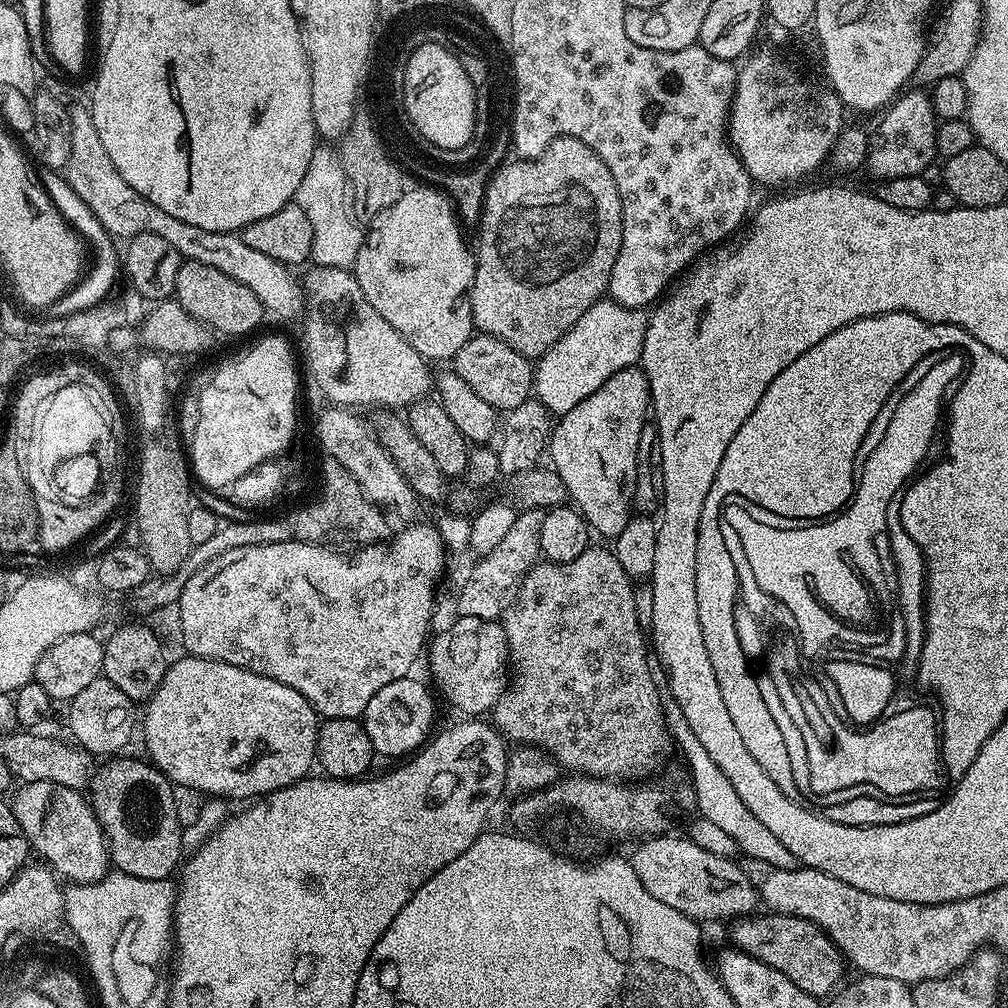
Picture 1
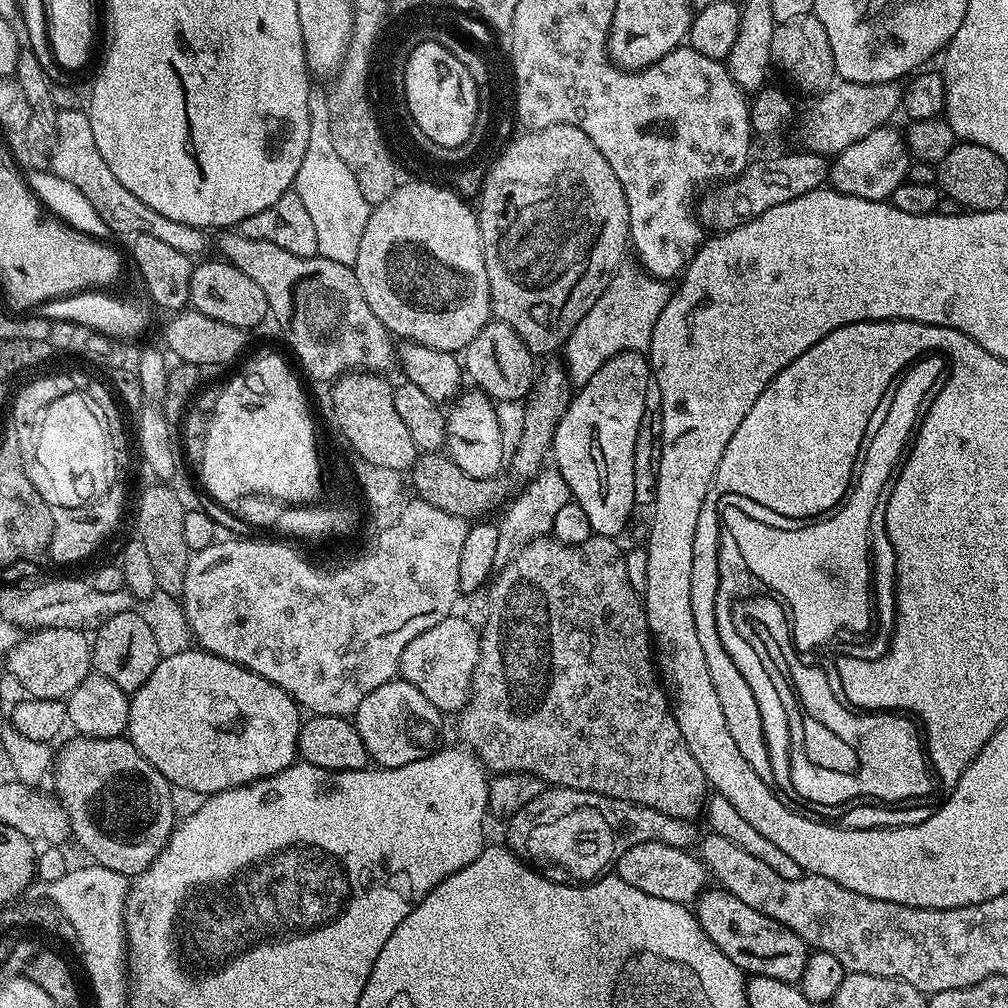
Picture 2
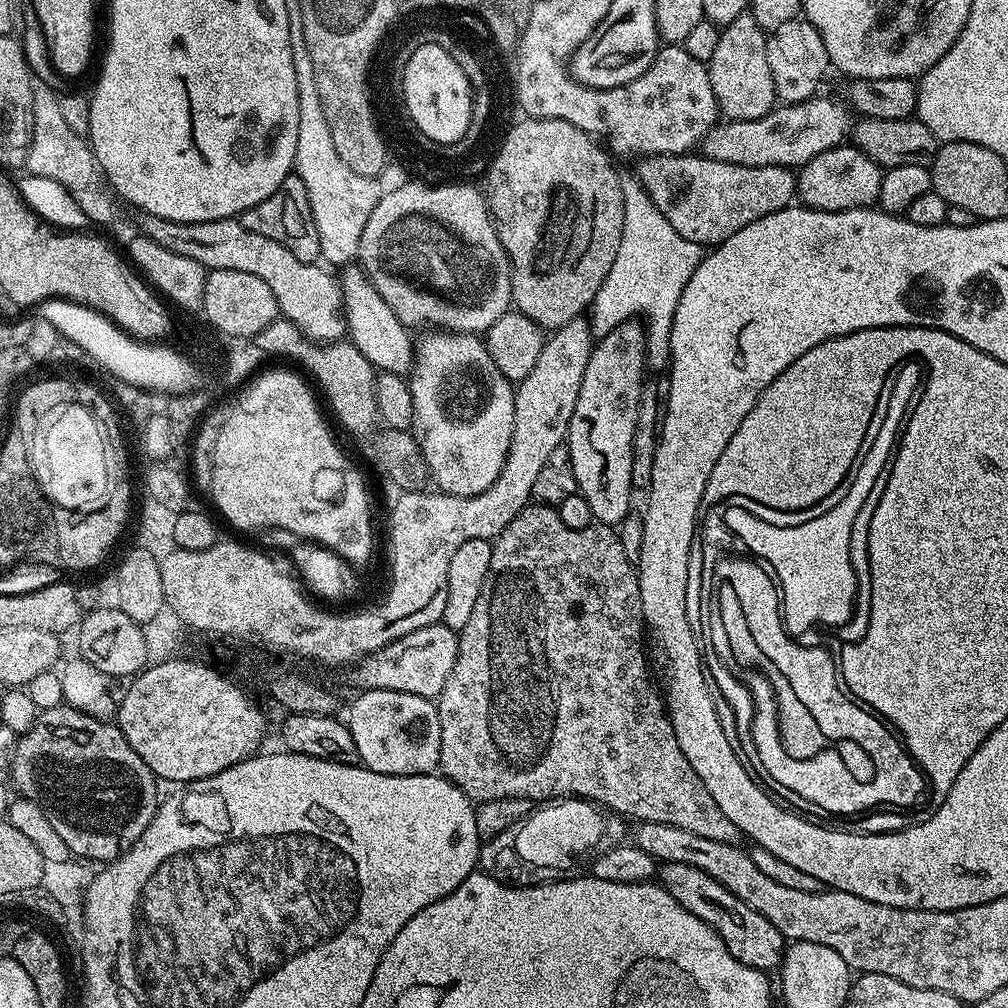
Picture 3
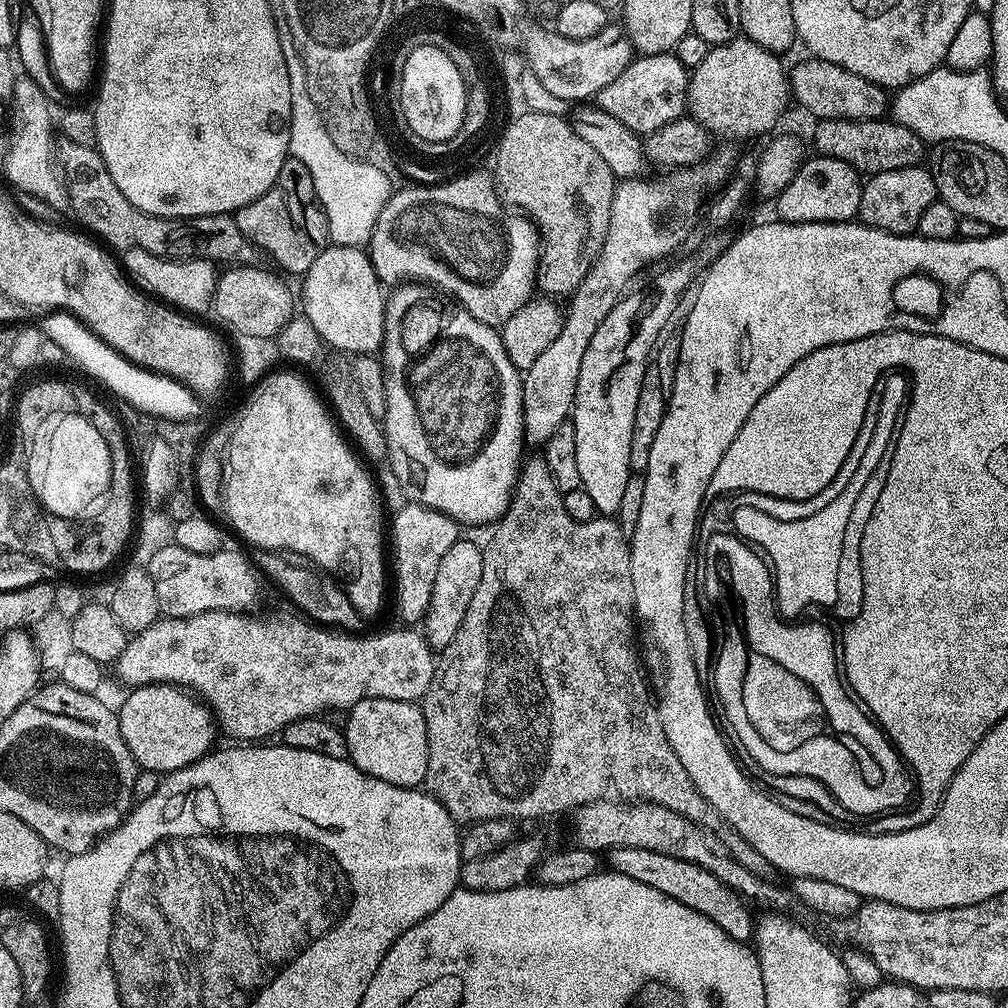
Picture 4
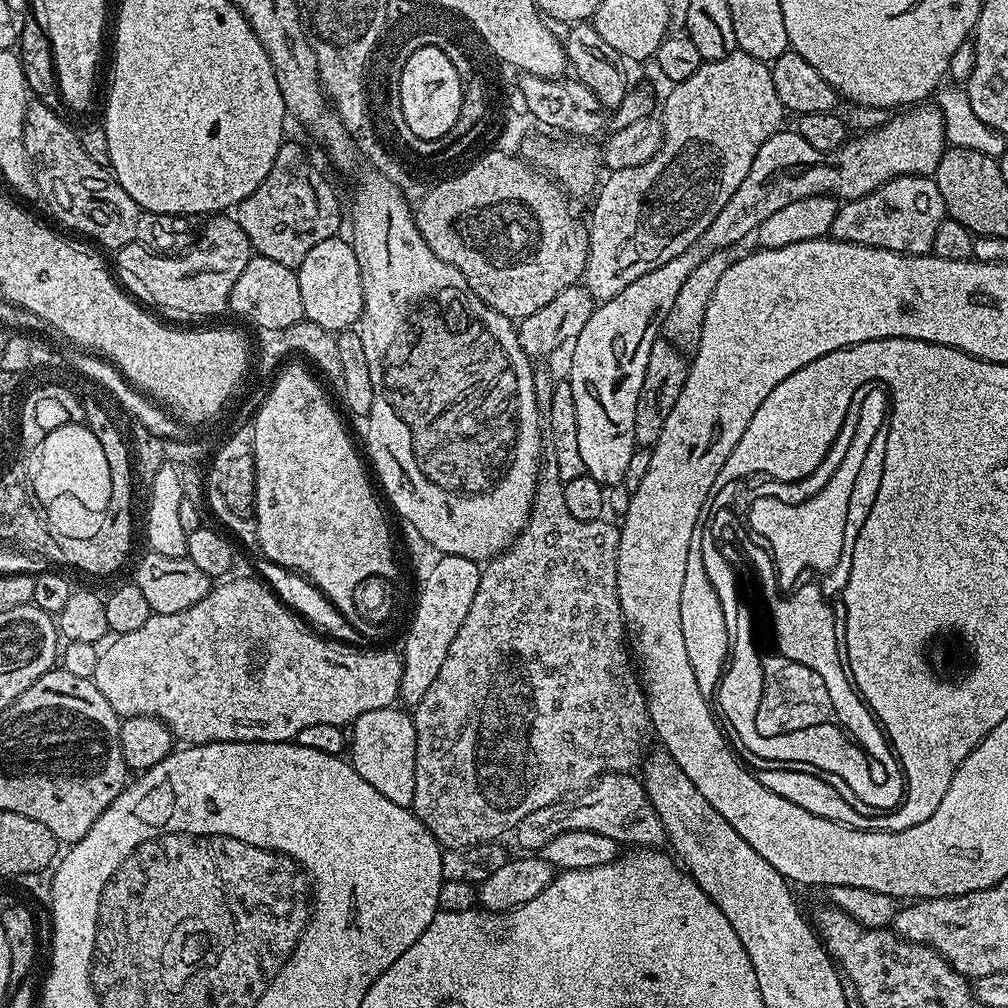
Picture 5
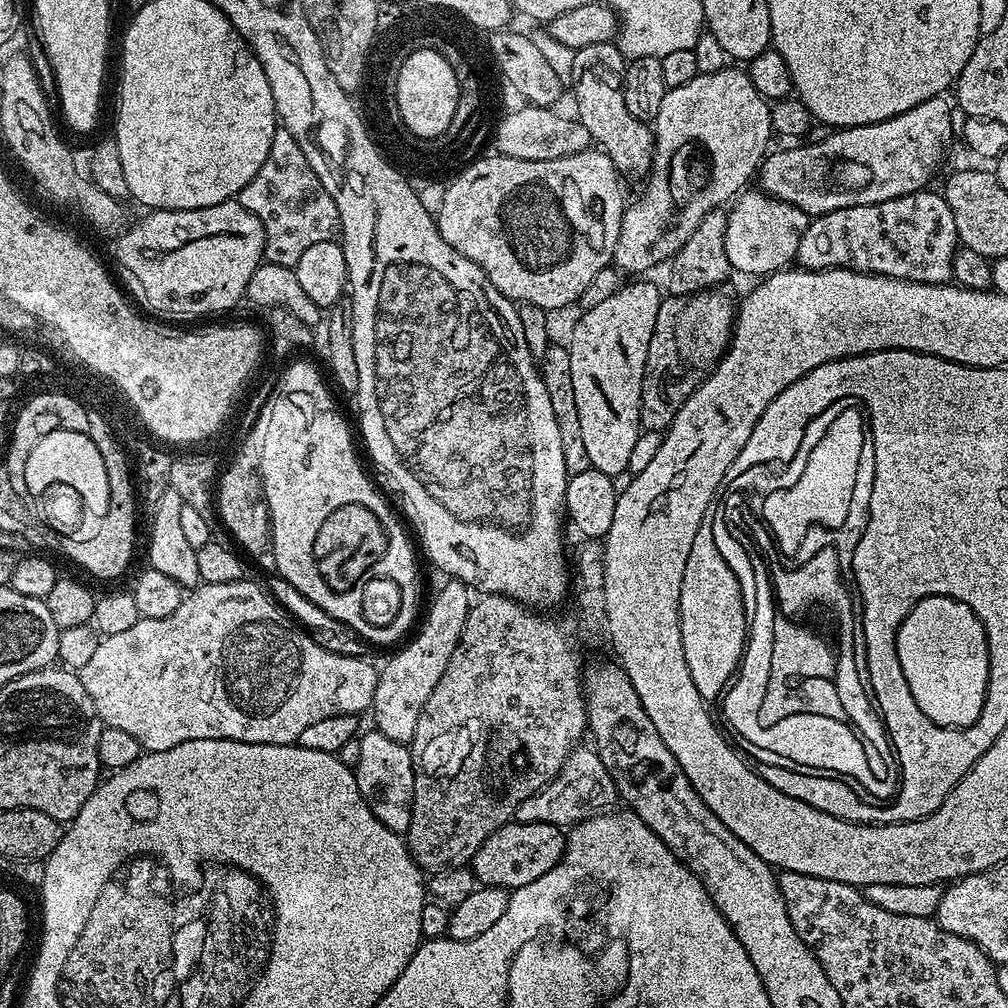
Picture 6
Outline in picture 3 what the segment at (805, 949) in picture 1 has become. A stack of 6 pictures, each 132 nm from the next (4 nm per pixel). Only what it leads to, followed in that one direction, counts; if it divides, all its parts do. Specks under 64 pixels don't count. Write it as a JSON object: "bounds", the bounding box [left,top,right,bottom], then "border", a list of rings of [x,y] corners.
{"bounds":[658,862,786,973],"border":[[[686,862],[661,863],[658,868],[658,880],[681,906],[690,910],[690,914],[694,914],[694,918],[716,931],[726,950],[730,950],[730,954],[734,954],[738,962],[760,972],[771,973],[779,969],[786,947],[783,934],[777,930],[774,922],[766,922],[766,918],[762,918],[758,910],[746,906],[742,898],[730,894],[730,890],[726,890],[722,882],[710,878],[710,874],[698,870],[698,866],[686,866]]]}

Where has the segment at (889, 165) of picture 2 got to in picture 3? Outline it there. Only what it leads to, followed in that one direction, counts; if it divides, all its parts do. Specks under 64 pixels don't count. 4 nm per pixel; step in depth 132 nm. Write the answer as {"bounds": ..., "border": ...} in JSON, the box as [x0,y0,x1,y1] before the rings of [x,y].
{"bounds":[796,146,885,212],"border":[[[855,146],[831,148],[799,169],[796,194],[805,208],[823,212],[841,212],[851,208],[870,208],[879,201],[885,169],[874,163],[866,153]]]}

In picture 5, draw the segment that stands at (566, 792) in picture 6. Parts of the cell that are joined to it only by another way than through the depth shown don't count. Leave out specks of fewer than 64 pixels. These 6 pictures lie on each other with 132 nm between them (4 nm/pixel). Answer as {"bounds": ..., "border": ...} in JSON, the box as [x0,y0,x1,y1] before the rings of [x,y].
{"bounds":[514,772,666,854],"border":[[[610,772],[582,792],[526,814],[526,818],[518,822],[514,837],[524,847],[521,849],[528,854],[539,853],[546,842],[570,830],[594,830],[598,834],[606,834],[606,838],[614,838],[621,846],[635,846],[640,850],[659,849],[666,840],[664,827],[643,783],[634,777],[635,775],[627,772]]]}

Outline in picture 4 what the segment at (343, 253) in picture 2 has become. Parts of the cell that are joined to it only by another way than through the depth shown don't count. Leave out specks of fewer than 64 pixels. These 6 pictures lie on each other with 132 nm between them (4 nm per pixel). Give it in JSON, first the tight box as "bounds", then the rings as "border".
{"bounds":[278,34,394,248],"border":[[[281,34],[278,43],[282,46],[282,58],[286,58],[286,71],[290,74],[288,155],[291,159],[302,162],[306,170],[310,170],[316,197],[326,214],[329,241],[351,248],[371,245],[378,214],[382,214],[382,206],[386,206],[394,191],[392,180],[384,173],[386,171],[383,167],[366,164],[338,150],[334,138],[330,138],[330,130],[326,130],[326,122],[322,120],[318,106],[314,106],[314,98],[310,98],[310,90],[306,86],[306,70],[294,46],[294,38]]]}

